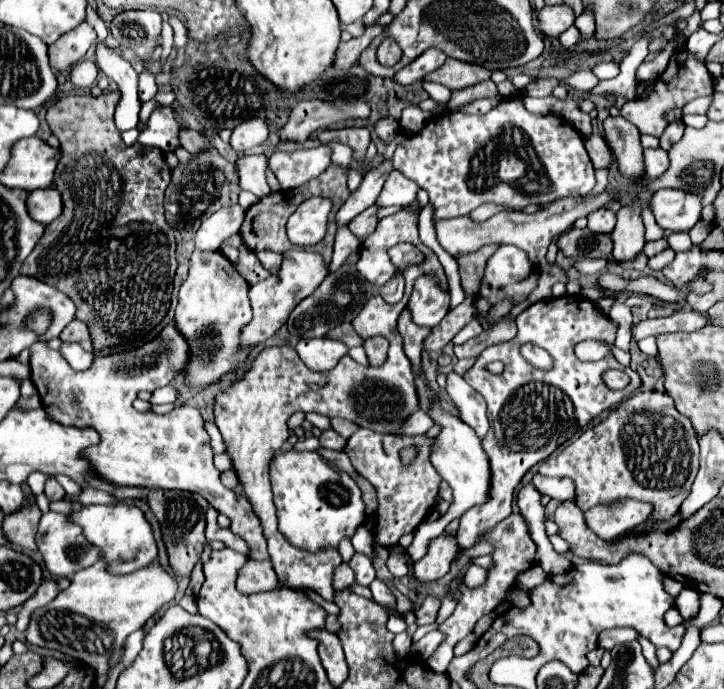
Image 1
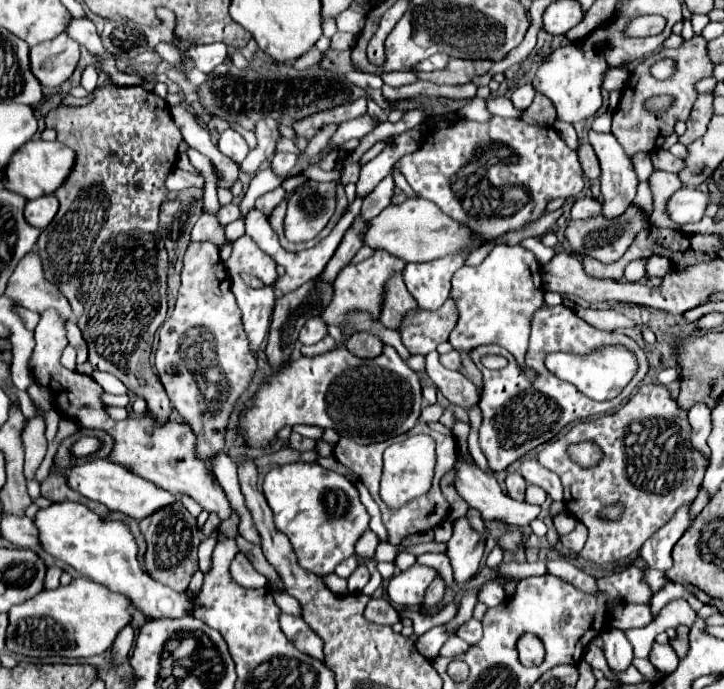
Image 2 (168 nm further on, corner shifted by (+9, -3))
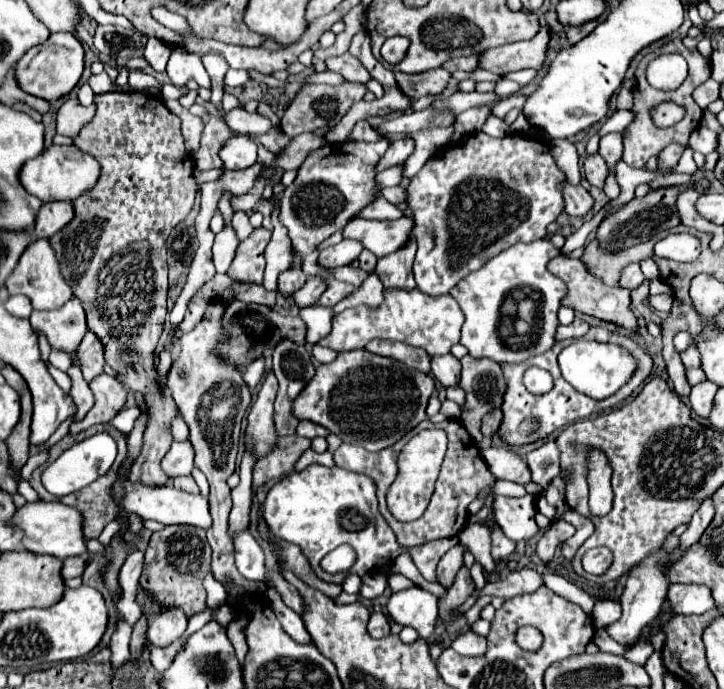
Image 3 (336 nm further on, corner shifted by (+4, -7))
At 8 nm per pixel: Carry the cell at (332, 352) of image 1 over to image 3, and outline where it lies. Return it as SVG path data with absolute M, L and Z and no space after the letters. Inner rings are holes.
M384 289L384 301L378 307L354 307L332 319L332 331L318 341L322 347L330 347L338 353L350 349L364 349L372 339L402 341L412 347L428 351L432 357L448 353L454 343L460 341L460 327L464 323L462 309L452 295L426 295L416 289Z

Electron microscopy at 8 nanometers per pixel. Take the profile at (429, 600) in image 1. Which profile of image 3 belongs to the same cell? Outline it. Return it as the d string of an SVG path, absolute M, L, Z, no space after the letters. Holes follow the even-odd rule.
M458 543L454 545L438 563L438 581L444 587L450 587L450 583L454 583L454 577L458 573L458 569L464 565L464 553L468 551L466 545Z

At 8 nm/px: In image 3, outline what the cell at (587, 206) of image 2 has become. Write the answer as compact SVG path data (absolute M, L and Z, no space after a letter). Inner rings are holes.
M564 181L560 187L562 187L562 197L564 197L564 203L566 203L568 215L582 217L586 211L592 209L594 199L582 185L576 187L576 185L570 185L568 181Z

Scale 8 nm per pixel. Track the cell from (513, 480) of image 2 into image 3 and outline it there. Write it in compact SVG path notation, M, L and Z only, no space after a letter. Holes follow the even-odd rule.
M488 447L482 451L482 457L486 459L490 471L496 475L496 479L514 481L520 485L526 485L530 481L530 469L526 461L512 451L512 447Z

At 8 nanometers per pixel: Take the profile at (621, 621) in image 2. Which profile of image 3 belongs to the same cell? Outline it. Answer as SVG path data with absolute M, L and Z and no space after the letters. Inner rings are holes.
M604 599L604 601L596 601L594 603L592 621L594 621L596 627L608 627L610 623L618 621L620 615L622 615L622 609L620 609L620 603L618 601Z

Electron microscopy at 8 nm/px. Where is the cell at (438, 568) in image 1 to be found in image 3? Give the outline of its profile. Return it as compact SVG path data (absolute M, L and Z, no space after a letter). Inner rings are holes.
M410 587L394 593L386 605L388 617L402 627L412 627L418 631L420 639L430 639L438 617L438 597L420 589Z

